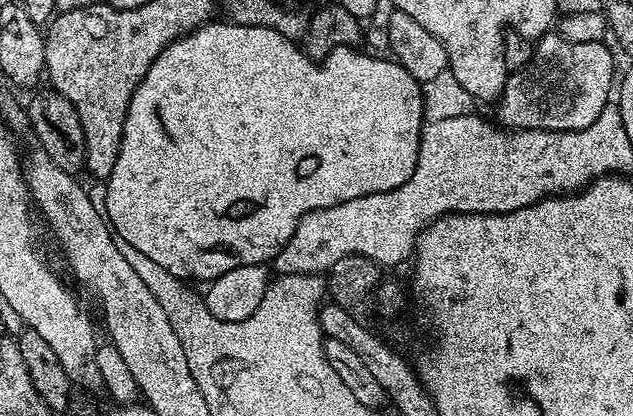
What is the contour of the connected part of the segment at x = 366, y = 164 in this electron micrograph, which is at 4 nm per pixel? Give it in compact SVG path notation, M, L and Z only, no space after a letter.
M213 20L206 25L183 34L160 53L158 60L150 64L150 72L138 84L126 112L126 128L122 128L122 148L118 148L118 160L114 160L114 172L106 180L108 195L103 213L117 239L138 248L154 264L162 264L166 272L185 280L208 278L215 280L239 266L263 266L271 263L276 255L294 236L294 228L302 216L318 208L330 208L358 196L370 196L378 192L390 192L406 180L416 167L420 132L426 125L421 83L406 72L391 57L375 58L363 54L360 48L339 46L324 61L309 58L293 39L282 36L265 26L237 26L227 21Z

